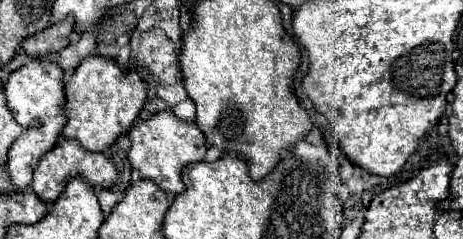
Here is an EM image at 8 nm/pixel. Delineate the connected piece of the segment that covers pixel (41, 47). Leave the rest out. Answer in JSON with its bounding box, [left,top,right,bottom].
[20,16,74,58]

